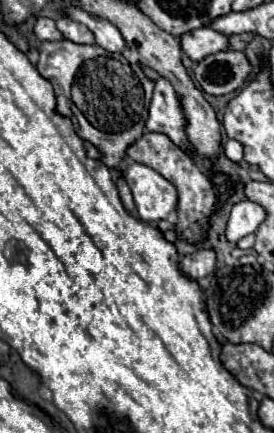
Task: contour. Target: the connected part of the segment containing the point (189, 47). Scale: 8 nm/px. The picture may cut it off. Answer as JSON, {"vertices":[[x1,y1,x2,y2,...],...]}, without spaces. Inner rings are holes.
{"vertices":[[199,27,197,31,189,31,181,35,181,49,193,61,201,61,207,55,225,51,227,45,229,45,229,39,223,33,217,33,209,27]]}

